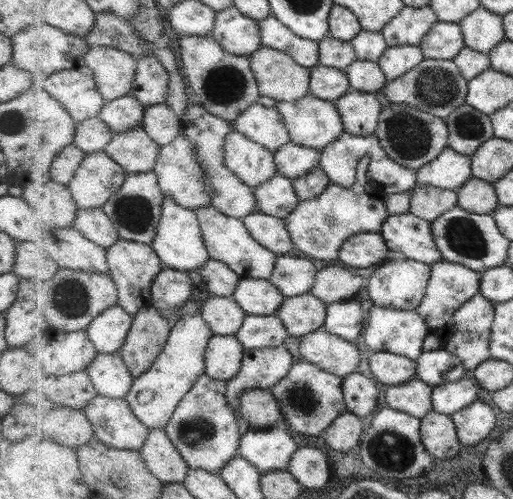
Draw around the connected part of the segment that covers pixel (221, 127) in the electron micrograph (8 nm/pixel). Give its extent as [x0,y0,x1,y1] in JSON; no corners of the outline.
[181,99,258,220]

